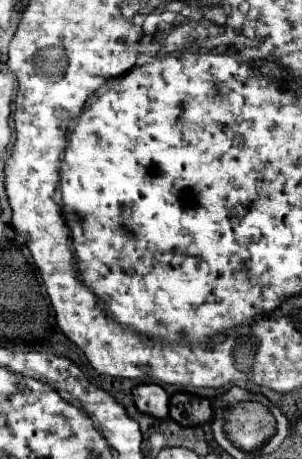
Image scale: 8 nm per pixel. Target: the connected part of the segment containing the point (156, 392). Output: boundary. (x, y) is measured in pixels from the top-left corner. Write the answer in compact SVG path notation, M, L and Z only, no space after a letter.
M137 385L133 389L133 399L141 413L149 413L159 419L169 415L169 395L161 385Z

